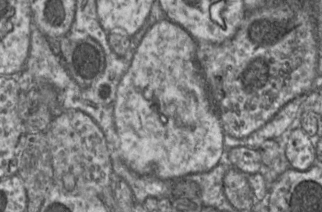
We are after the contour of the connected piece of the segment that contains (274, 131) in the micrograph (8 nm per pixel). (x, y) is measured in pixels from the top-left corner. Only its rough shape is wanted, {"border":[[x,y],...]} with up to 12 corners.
{"border":[[304,97],[289,101],[264,126],[245,138],[225,134],[226,150],[258,149],[283,139],[298,125]]}

